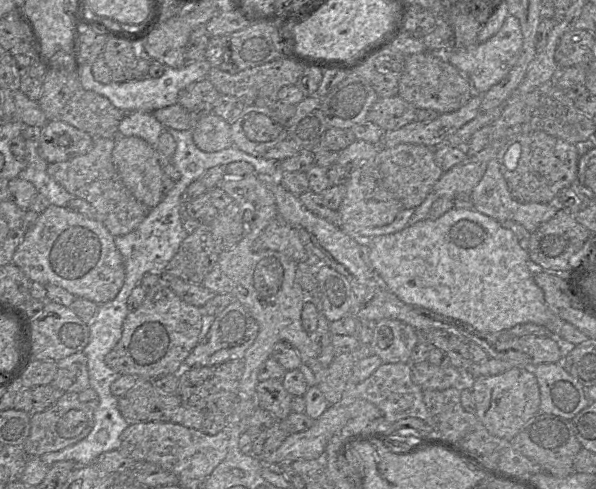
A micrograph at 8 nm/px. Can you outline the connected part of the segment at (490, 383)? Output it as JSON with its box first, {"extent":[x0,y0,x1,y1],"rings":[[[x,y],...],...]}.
{"extent":[469,367,540,440],"rings":[[[515,367],[502,374],[469,380],[475,414],[490,434],[511,440],[539,412],[540,392],[531,368]]]}

